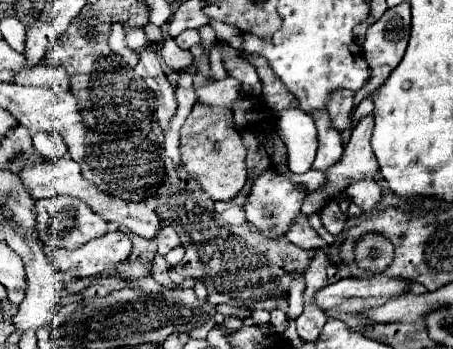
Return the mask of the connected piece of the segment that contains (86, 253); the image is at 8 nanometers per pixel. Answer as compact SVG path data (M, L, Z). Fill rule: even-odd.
M115 230L89 240L85 246L79 246L77 250L53 248L45 244L43 250L57 270L73 274L77 278L85 278L101 274L117 262L125 260L131 254L131 238L125 232Z

